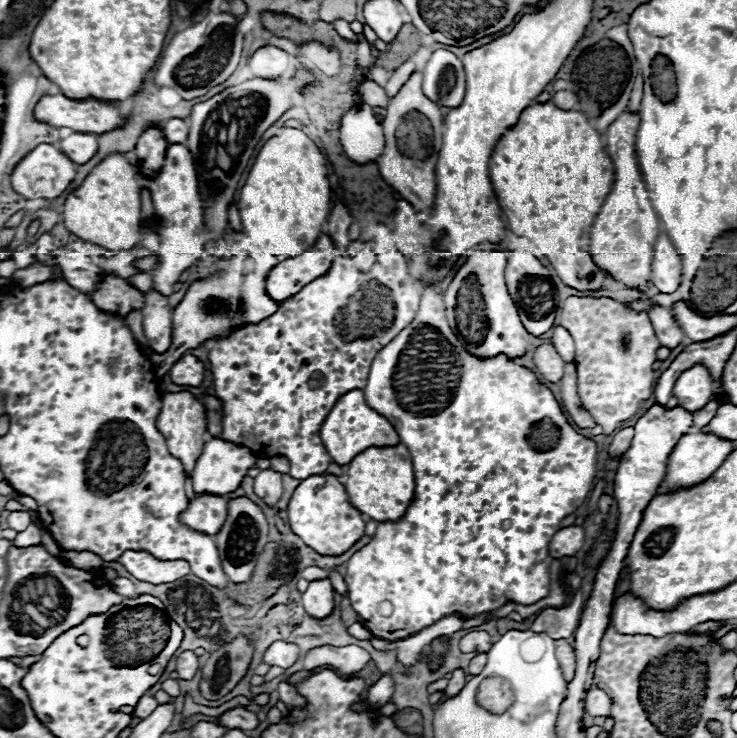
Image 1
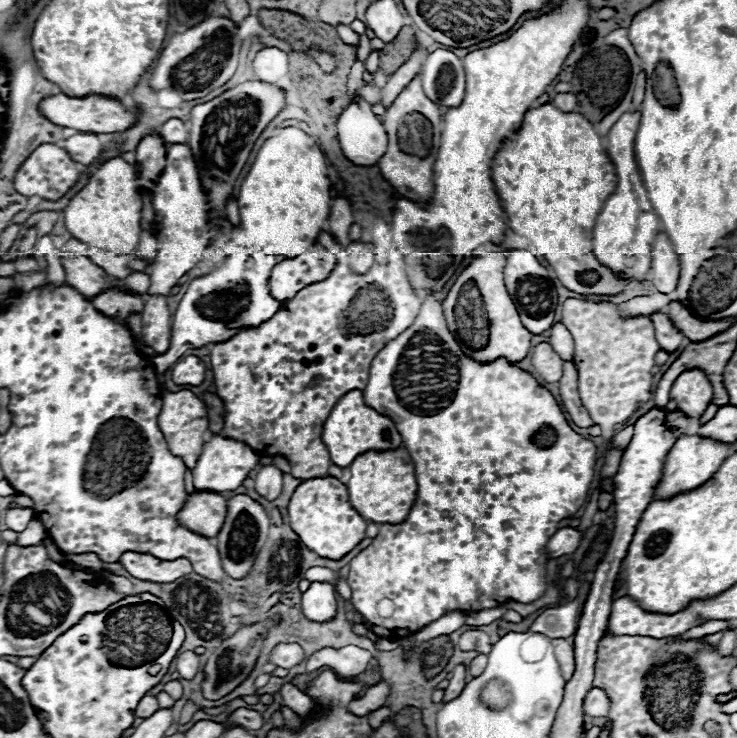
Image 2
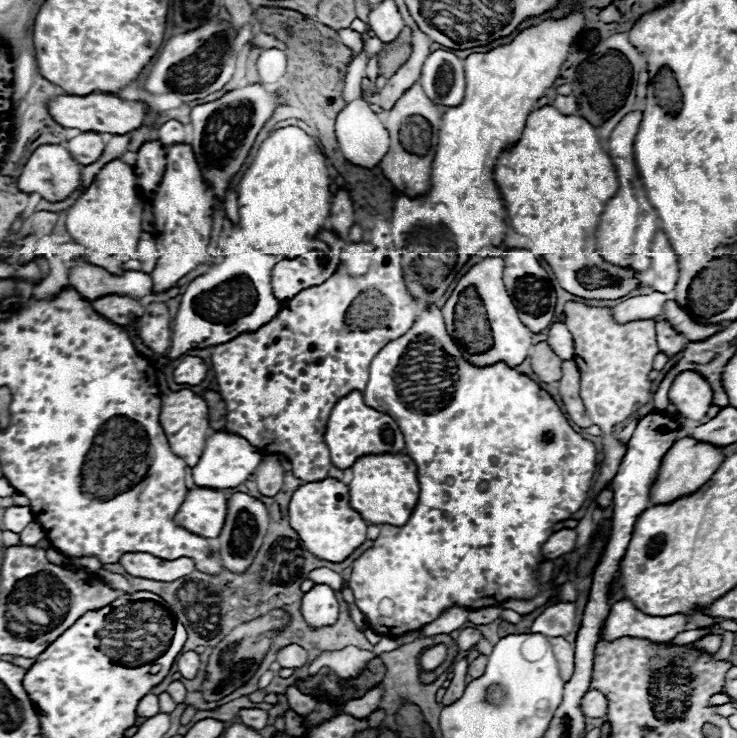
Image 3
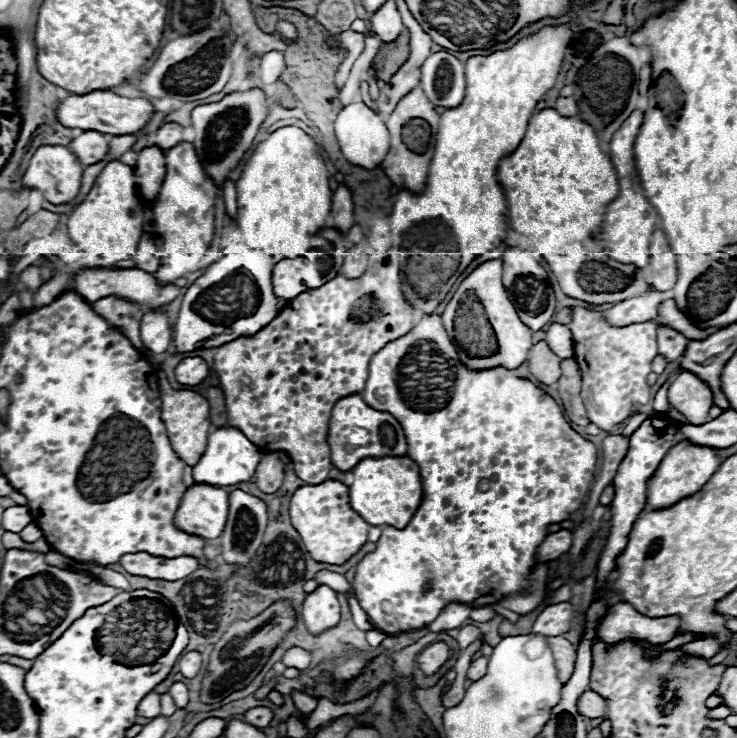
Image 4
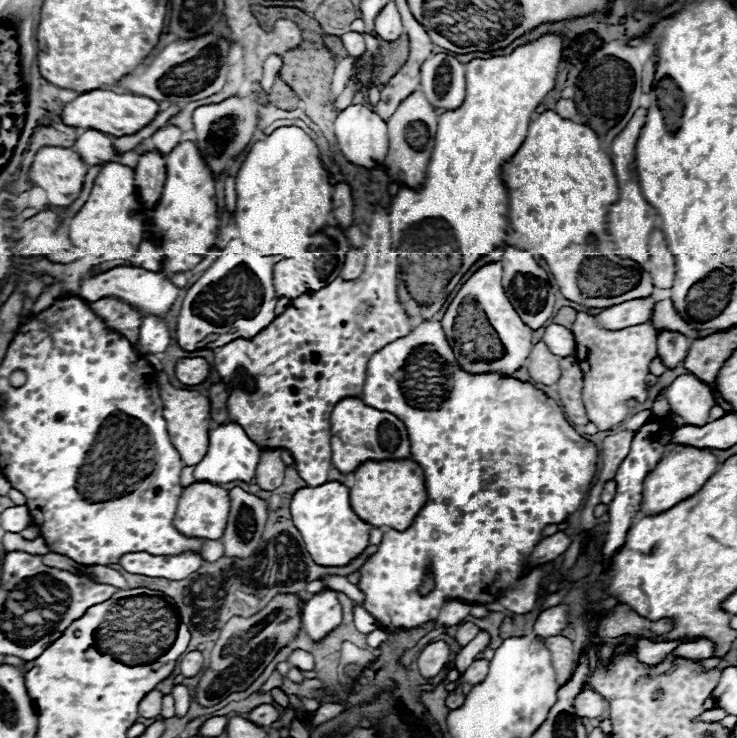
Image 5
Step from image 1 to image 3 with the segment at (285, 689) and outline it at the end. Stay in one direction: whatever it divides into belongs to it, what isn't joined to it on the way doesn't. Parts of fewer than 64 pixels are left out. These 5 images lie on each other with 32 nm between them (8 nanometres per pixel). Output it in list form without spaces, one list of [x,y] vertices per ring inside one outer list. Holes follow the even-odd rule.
[[[288,688],[286,696],[288,696],[288,702],[290,702],[292,710],[298,712],[300,716],[308,716],[316,708],[316,700],[308,694],[302,694],[298,688]]]

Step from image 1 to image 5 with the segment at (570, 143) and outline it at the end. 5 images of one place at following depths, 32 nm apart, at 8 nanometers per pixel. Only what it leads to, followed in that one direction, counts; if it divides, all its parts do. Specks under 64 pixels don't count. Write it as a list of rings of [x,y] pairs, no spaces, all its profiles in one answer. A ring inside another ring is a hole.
[[[552,110],[542,112],[530,122],[526,140],[520,150],[508,164],[504,164],[502,178],[508,186],[512,228],[524,234],[534,252],[538,252],[546,260],[566,300],[590,309],[607,308],[652,295],[662,296],[662,289],[653,285],[650,276],[640,280],[640,268],[634,266],[634,261],[621,259],[615,253],[615,246],[606,230],[606,216],[608,208],[618,200],[618,182],[612,160],[600,148],[600,140],[592,128],[576,124],[572,120],[564,120]]]

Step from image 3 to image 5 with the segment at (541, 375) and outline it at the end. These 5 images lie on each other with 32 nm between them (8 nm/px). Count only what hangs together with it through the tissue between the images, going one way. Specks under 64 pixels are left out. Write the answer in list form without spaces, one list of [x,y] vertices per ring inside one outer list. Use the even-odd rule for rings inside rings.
[[[544,342],[534,344],[528,360],[526,360],[528,374],[534,382],[538,384],[554,384],[560,378],[560,366],[558,366],[558,356],[554,356]]]

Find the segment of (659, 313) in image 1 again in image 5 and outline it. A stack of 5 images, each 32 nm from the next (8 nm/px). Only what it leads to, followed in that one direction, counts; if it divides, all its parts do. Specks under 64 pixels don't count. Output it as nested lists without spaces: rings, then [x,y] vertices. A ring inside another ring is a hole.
[[[660,332],[658,334],[658,352],[666,368],[682,366],[690,348],[690,340],[678,332]]]

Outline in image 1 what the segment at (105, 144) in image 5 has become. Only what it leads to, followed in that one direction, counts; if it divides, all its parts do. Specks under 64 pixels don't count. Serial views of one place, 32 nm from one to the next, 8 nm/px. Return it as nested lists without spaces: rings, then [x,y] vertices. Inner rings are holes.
[[[74,132],[72,136],[60,140],[58,148],[76,164],[86,164],[98,152],[98,138],[94,134]]]

